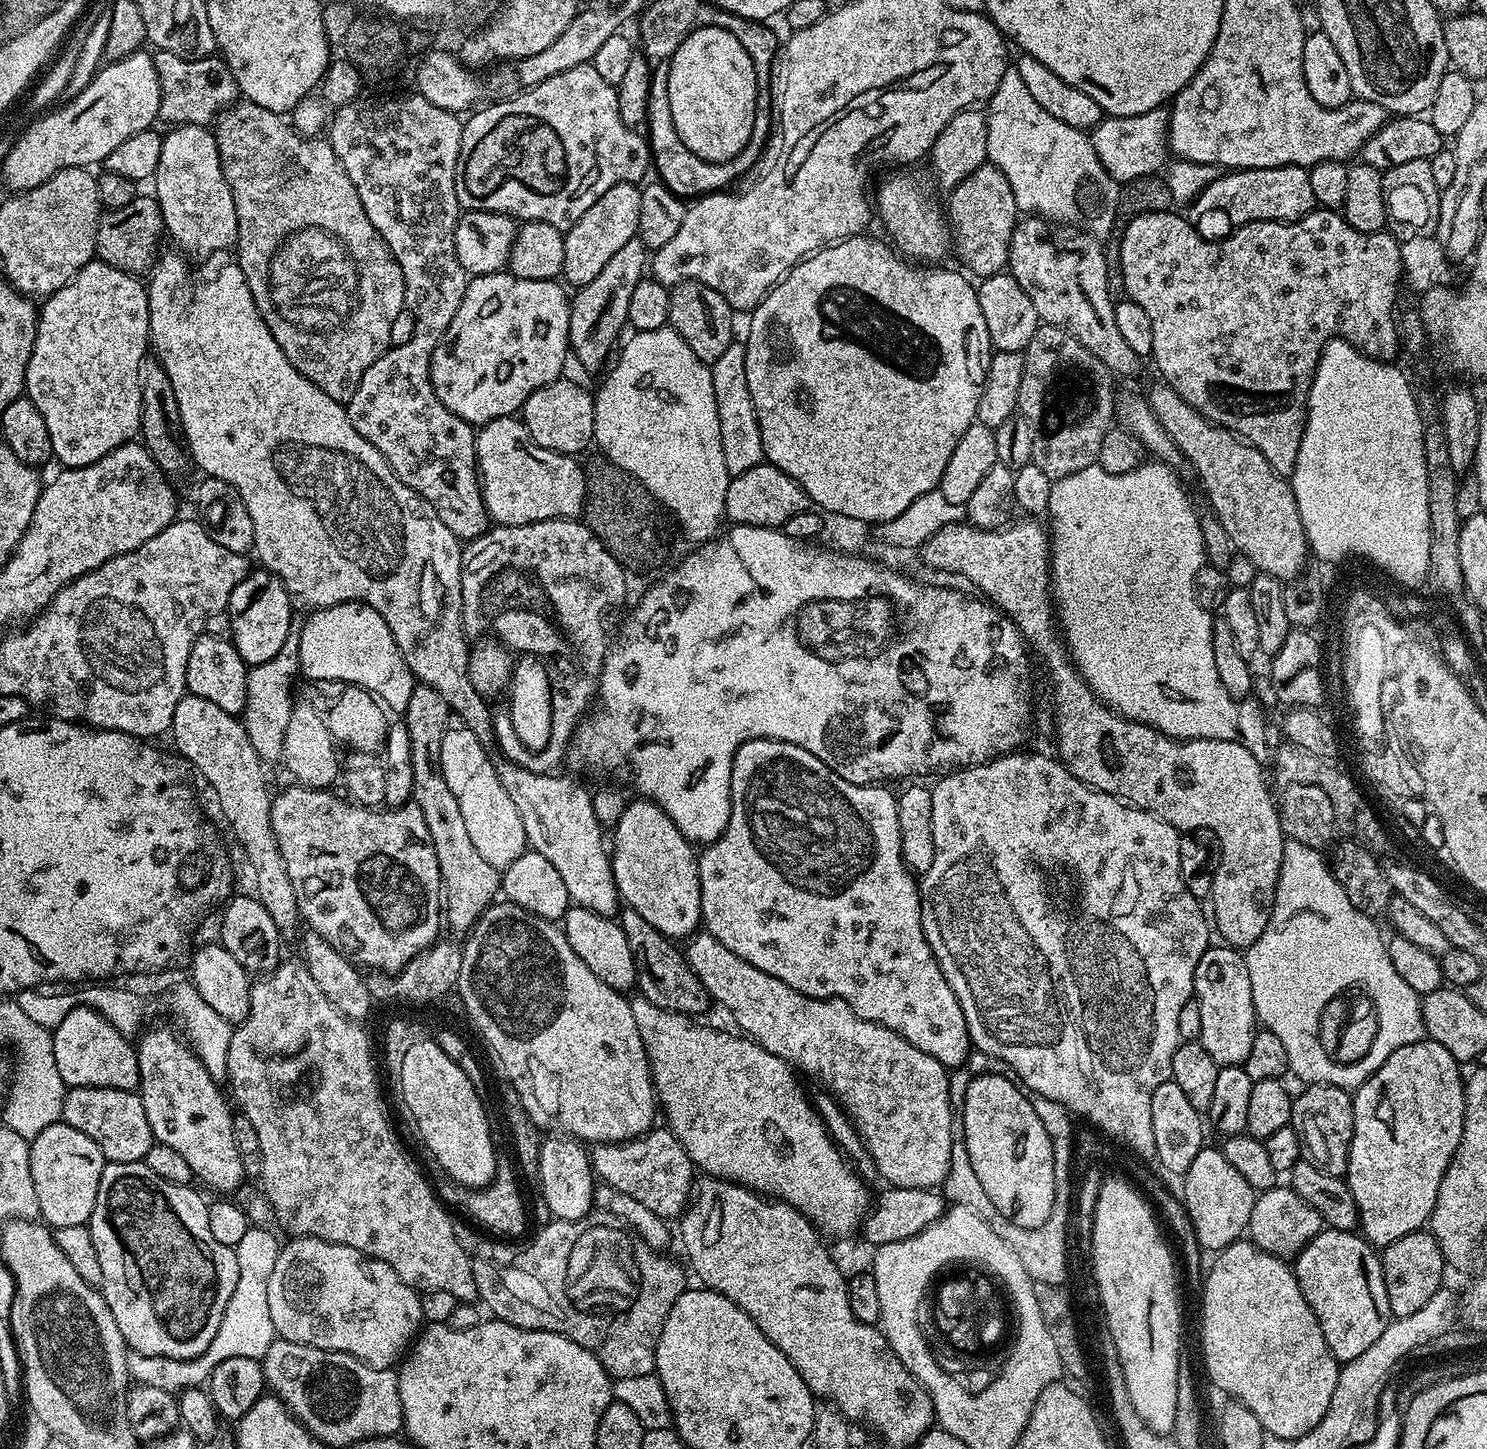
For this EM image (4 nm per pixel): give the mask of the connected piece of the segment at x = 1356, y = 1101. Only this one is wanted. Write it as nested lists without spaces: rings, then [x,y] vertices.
[[[1418,1038],[1413,1044],[1402,1044],[1399,1048],[1396,1048],[1394,1054],[1390,1054],[1390,1058],[1386,1058],[1384,1065],[1373,1076],[1368,1077],[1365,1084],[1361,1084],[1359,1088],[1355,1089],[1352,1097],[1354,1134],[1352,1135],[1352,1145],[1348,1155],[1346,1181],[1357,1206],[1359,1231],[1363,1233],[1368,1243],[1377,1249],[1382,1250],[1390,1242],[1398,1242],[1398,1238],[1402,1238],[1406,1234],[1421,1231],[1427,1225],[1428,1219],[1432,1217],[1434,1202],[1438,1202],[1438,1186],[1442,1186],[1442,1178],[1462,1142],[1465,1077],[1462,1072],[1460,1076],[1460,1068],[1462,1068],[1461,1061],[1456,1060],[1454,1054],[1450,1054],[1450,1050],[1446,1050],[1446,1046],[1427,1038]]]

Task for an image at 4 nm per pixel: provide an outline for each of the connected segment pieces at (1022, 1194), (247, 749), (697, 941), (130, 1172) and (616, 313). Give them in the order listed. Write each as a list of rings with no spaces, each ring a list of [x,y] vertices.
[[[973,1075],[968,1081],[962,1115],[970,1166],[974,1166],[978,1182],[990,1194],[990,1202],[1018,1226],[1042,1226],[1054,1206],[1054,1150],[1025,1089],[1012,1078]]]
[[[185,694],[174,710],[171,736],[176,743],[175,751],[195,771],[197,768],[201,778],[212,787],[233,838],[244,847],[244,856],[256,875],[256,899],[262,902],[262,906],[266,906],[266,910],[270,910],[274,926],[278,926],[281,933],[288,934],[296,923],[301,923],[302,917],[296,905],[294,882],[290,882],[288,863],[286,858],[282,858],[282,850],[278,850],[274,826],[270,826],[272,796],[264,781],[265,765],[254,746],[250,746],[250,738],[246,738],[243,723],[222,710],[222,706],[214,706],[214,702],[206,702],[206,698]]]
[[[707,930],[697,931],[687,944],[688,964],[709,997],[715,1003],[717,1000],[736,1019],[735,1027],[745,1037],[755,1040],[770,1054],[782,1057],[793,1069],[801,1073],[804,1071],[808,1076],[817,1076],[825,1084],[821,1085],[839,1099],[844,1111],[851,1116],[871,1163],[876,1163],[889,1185],[898,1188],[936,1188],[943,1185],[950,1170],[950,1122],[954,1115],[948,1093],[949,1069],[884,1025],[863,1020],[845,1000],[817,1000],[815,996],[807,996],[786,986],[786,982],[766,974],[766,970],[750,966],[746,958],[738,958],[734,950],[726,950],[726,946],[722,946],[722,942],[718,942],[718,938],[711,936]]]
[[[126,1162],[125,1164],[105,1163],[102,1170],[102,1178],[98,1182],[98,1198],[94,1202],[92,1217],[88,1219],[86,1226],[94,1238],[94,1250],[98,1250],[98,1263],[102,1265],[102,1282],[99,1287],[103,1291],[104,1301],[108,1303],[110,1310],[114,1314],[114,1322],[118,1322],[118,1330],[122,1330],[122,1338],[125,1344],[128,1345],[131,1351],[140,1352],[143,1356],[165,1356],[166,1358],[178,1358],[179,1360],[192,1360],[194,1357],[200,1356],[202,1350],[206,1350],[206,1346],[210,1346],[211,1340],[214,1339],[214,1334],[218,1334],[218,1326],[222,1322],[222,1314],[226,1314],[226,1302],[230,1302],[230,1294],[234,1294],[234,1286],[238,1286],[238,1258],[236,1257],[236,1249],[230,1246],[222,1246],[222,1242],[214,1239],[214,1234],[210,1230],[209,1201],[207,1199],[203,1200],[194,1189],[195,1187],[187,1184],[175,1184],[174,1182],[166,1182],[166,1178],[158,1178],[158,1174],[154,1174],[154,1170],[150,1170],[150,1166],[146,1166],[143,1162]]]
[[[639,238],[626,242],[626,246],[622,246],[622,250],[617,250],[614,258],[606,262],[606,267],[598,274],[598,278],[594,278],[594,282],[579,289],[575,293],[576,296],[571,297],[568,347],[574,360],[582,367],[603,369],[604,359],[608,355],[613,355],[621,339],[620,331],[628,324],[630,298],[634,295],[634,286],[638,286],[638,282],[645,279],[649,260],[650,252]]]

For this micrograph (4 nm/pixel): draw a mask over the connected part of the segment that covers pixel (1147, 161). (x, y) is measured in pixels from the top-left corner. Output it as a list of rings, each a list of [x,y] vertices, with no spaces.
[[[1162,107],[1137,116],[1105,115],[1104,119],[1091,129],[1094,154],[1098,154],[1098,162],[1102,162],[1110,178],[1117,182],[1127,182],[1143,176],[1155,176],[1165,167],[1164,159],[1168,160],[1170,156],[1168,114],[1169,109]]]

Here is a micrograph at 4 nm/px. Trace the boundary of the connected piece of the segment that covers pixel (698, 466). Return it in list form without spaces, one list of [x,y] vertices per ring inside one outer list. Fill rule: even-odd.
[[[665,326],[658,330],[646,330],[645,332],[633,331],[632,337],[628,341],[623,341],[618,355],[615,357],[616,365],[612,369],[607,369],[608,377],[604,380],[604,385],[600,388],[600,393],[595,393],[594,399],[596,409],[594,410],[594,444],[600,447],[603,455],[611,462],[617,464],[622,470],[626,470],[637,484],[646,486],[646,490],[651,494],[653,501],[665,504],[670,511],[676,515],[676,520],[688,531],[688,536],[693,541],[693,545],[699,546],[715,537],[721,531],[720,523],[725,523],[726,517],[724,507],[726,506],[726,490],[728,489],[729,475],[726,470],[725,459],[722,452],[722,438],[719,436],[718,407],[714,398],[714,383],[711,381],[711,370],[709,365],[698,359],[694,350],[686,346],[683,338],[676,333],[671,326]]]

